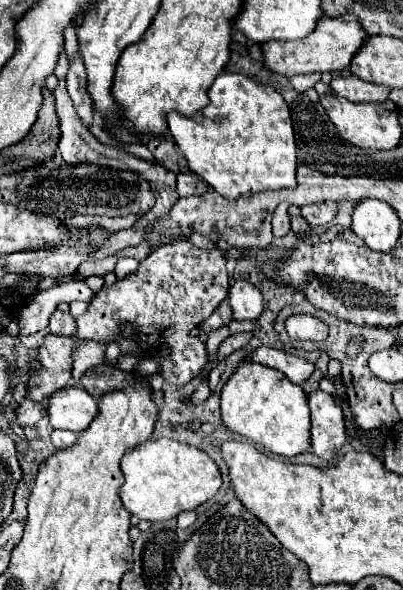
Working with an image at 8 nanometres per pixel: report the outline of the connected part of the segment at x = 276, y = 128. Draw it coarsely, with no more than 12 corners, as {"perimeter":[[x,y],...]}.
{"perimeter":[[222,72],[170,112],[188,168],[236,198],[296,186],[290,108]]}

